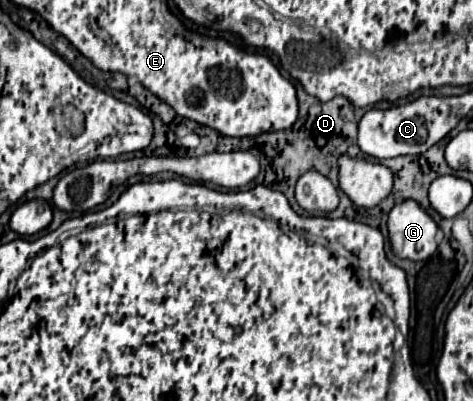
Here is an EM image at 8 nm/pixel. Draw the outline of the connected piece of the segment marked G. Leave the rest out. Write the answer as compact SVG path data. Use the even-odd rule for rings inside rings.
M405 199L389 211L389 243L397 257L423 261L437 249L437 225L431 215L413 199Z

